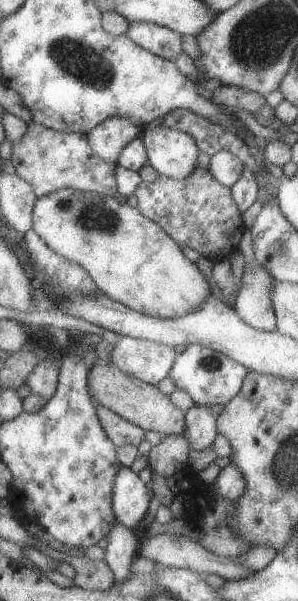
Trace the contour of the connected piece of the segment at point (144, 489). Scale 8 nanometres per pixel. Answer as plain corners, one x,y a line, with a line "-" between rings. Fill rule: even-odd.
121,465
112,486
112,509
117,522
135,532
147,514
152,495
149,484
143,483
129,467

